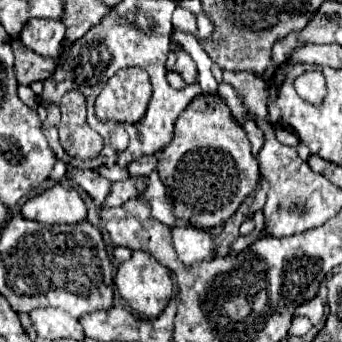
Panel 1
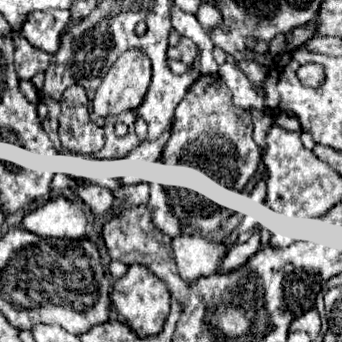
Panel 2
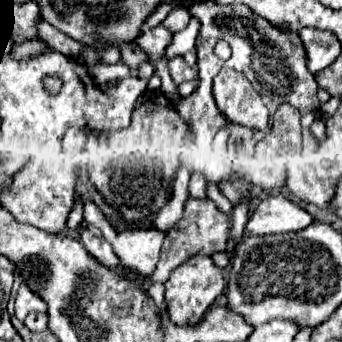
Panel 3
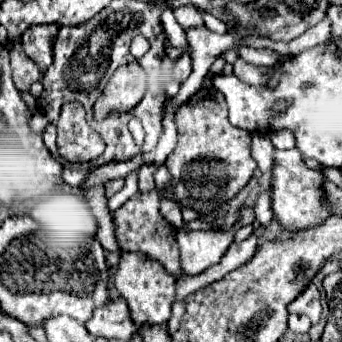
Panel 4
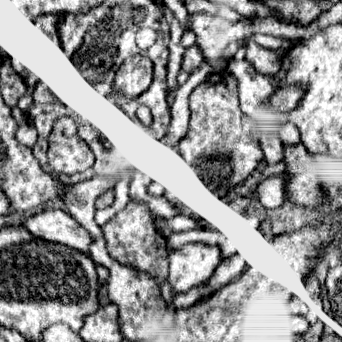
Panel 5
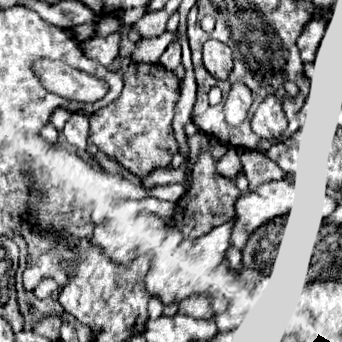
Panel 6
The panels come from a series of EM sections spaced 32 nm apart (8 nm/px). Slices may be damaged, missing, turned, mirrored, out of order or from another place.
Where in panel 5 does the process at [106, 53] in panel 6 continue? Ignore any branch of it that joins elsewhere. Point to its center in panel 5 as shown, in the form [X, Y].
[266, 62]

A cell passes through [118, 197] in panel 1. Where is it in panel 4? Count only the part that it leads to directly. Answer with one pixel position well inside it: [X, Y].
[146, 175]

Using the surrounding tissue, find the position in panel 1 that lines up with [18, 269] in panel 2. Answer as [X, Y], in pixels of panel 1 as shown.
[20, 256]

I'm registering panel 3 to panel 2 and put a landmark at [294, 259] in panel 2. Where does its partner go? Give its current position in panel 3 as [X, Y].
[42, 245]

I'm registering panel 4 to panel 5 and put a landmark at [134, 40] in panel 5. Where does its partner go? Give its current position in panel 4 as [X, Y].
[128, 48]

